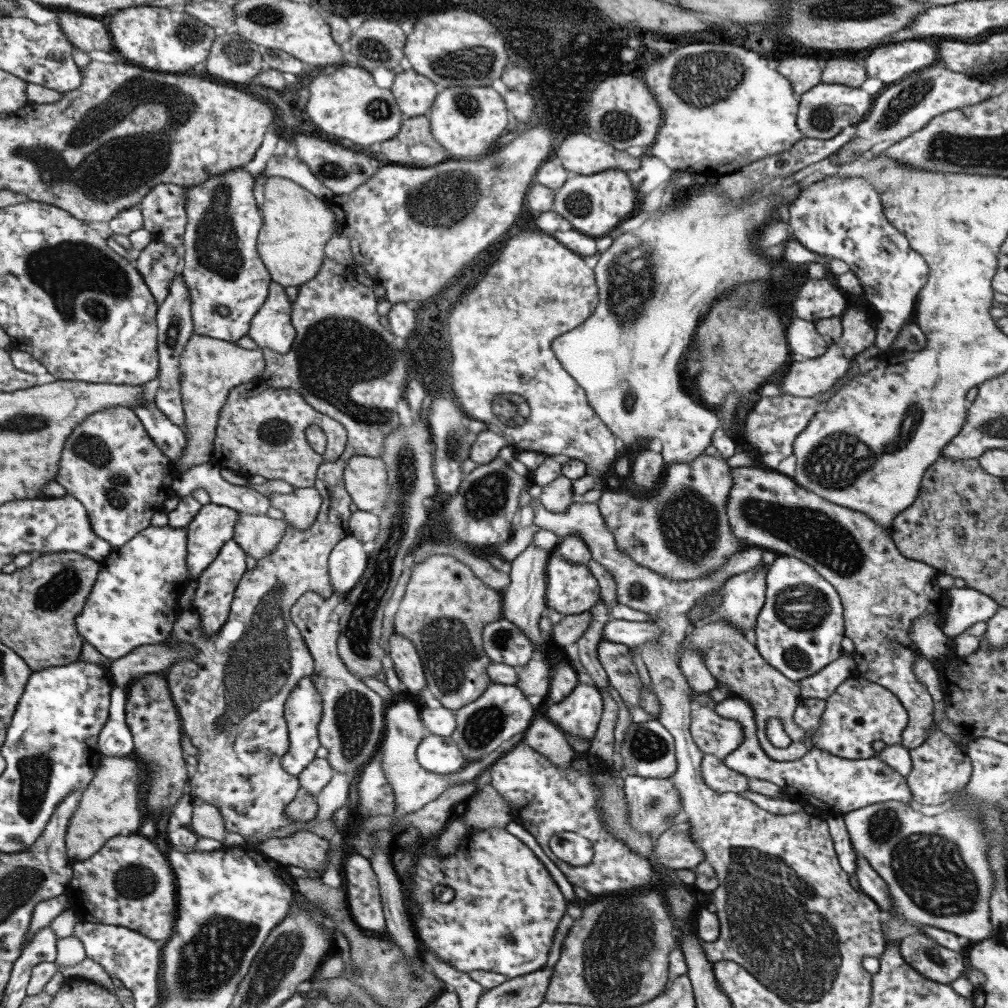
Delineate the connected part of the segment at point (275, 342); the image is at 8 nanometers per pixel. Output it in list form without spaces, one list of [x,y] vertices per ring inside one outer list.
[[[271,282],[263,304],[250,320],[247,336],[263,351],[271,349],[285,354],[293,342],[295,331],[290,323],[291,303],[283,287]]]

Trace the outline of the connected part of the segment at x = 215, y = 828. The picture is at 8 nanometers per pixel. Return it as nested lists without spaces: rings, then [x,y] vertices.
[[[202,802],[192,808],[189,829],[199,837],[213,838],[223,844],[231,841],[225,830],[221,813],[213,804]]]

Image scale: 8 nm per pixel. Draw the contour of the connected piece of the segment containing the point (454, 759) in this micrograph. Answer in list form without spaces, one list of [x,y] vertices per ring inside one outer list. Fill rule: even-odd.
[[[429,735],[417,743],[415,758],[427,772],[433,774],[453,774],[465,763],[451,736]]]

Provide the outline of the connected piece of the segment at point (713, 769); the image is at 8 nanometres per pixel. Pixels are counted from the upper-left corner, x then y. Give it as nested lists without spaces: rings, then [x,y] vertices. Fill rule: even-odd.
[[[704,754],[700,762],[702,781],[717,794],[738,793],[747,788],[747,776],[727,768],[712,754]]]

